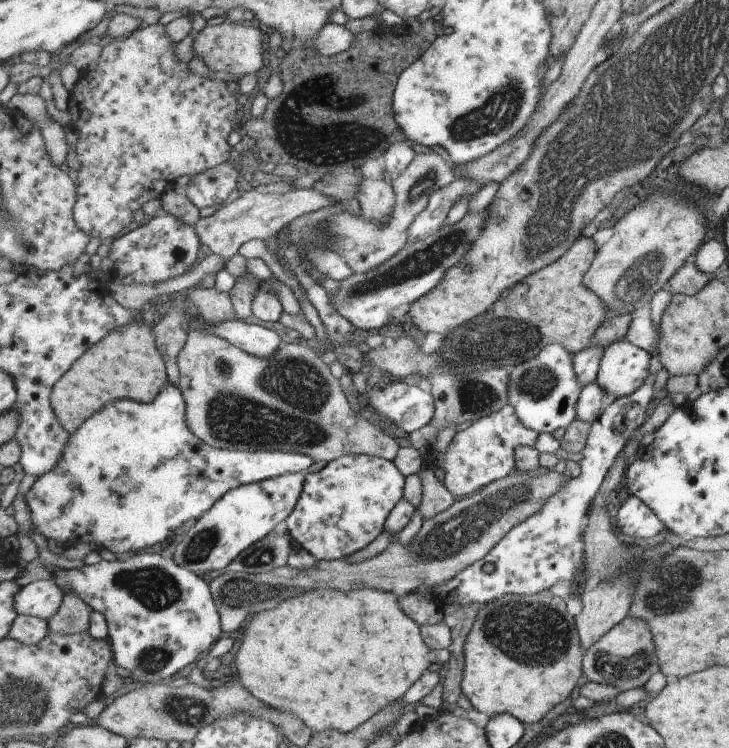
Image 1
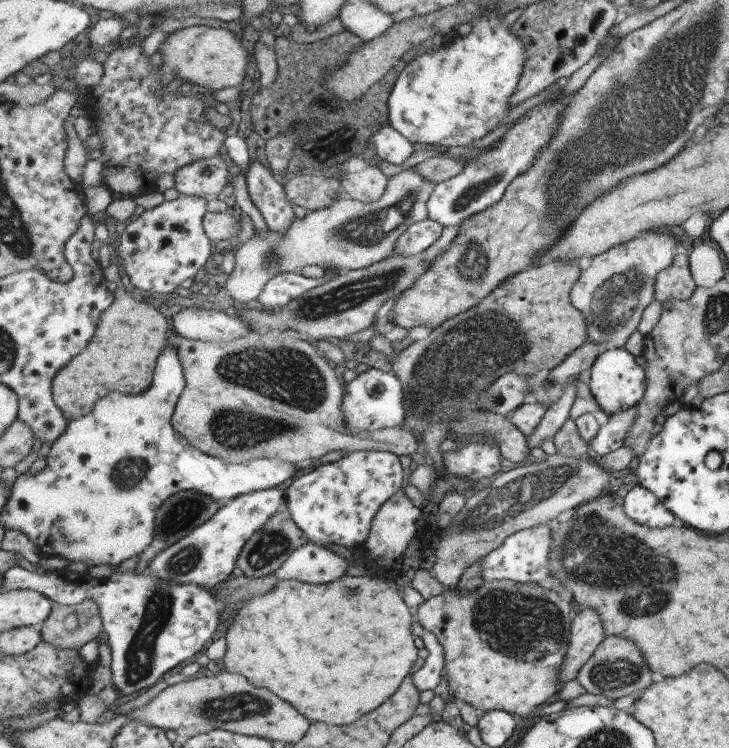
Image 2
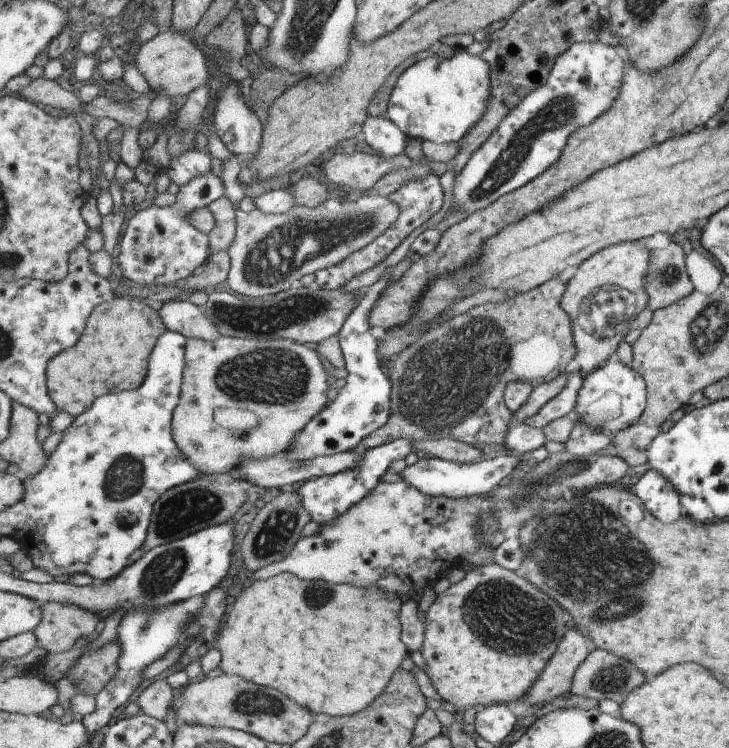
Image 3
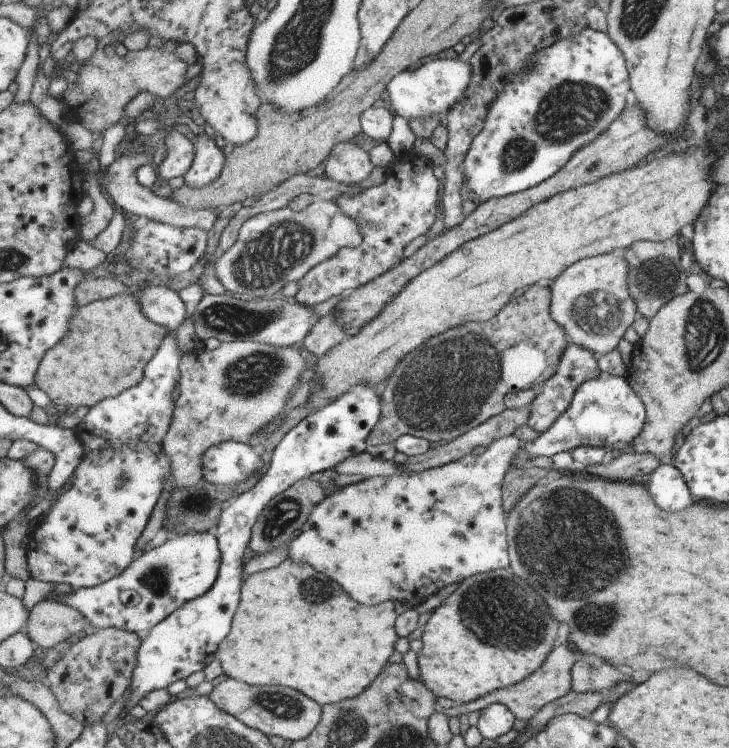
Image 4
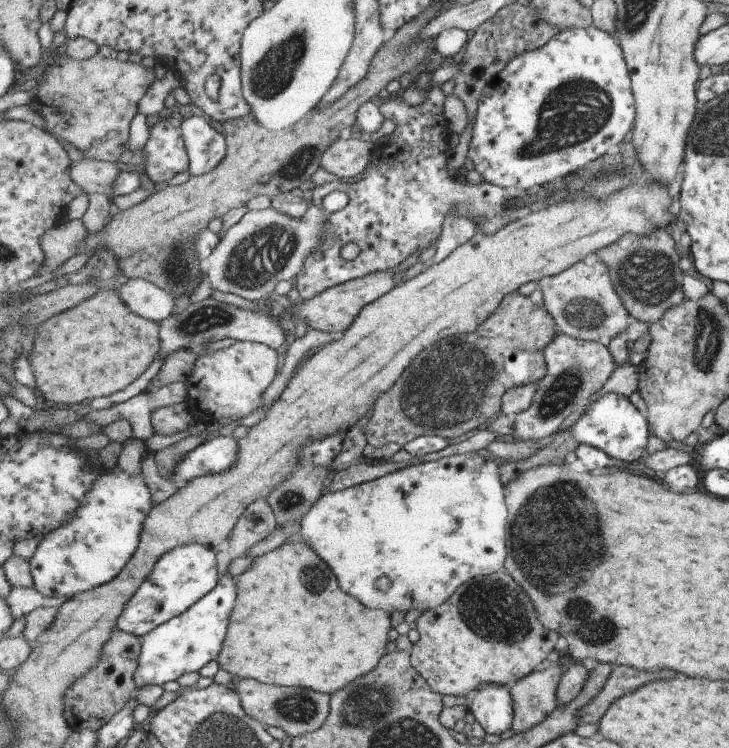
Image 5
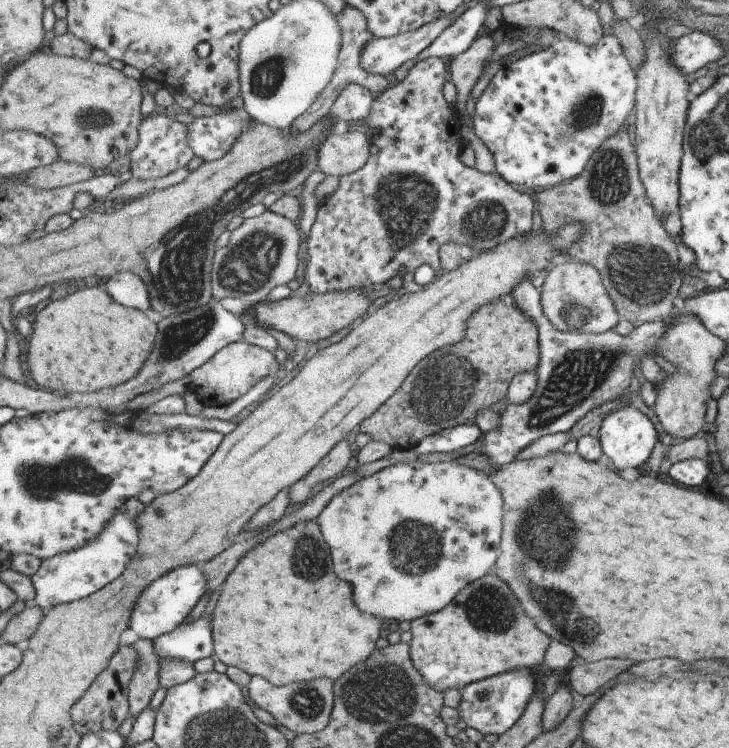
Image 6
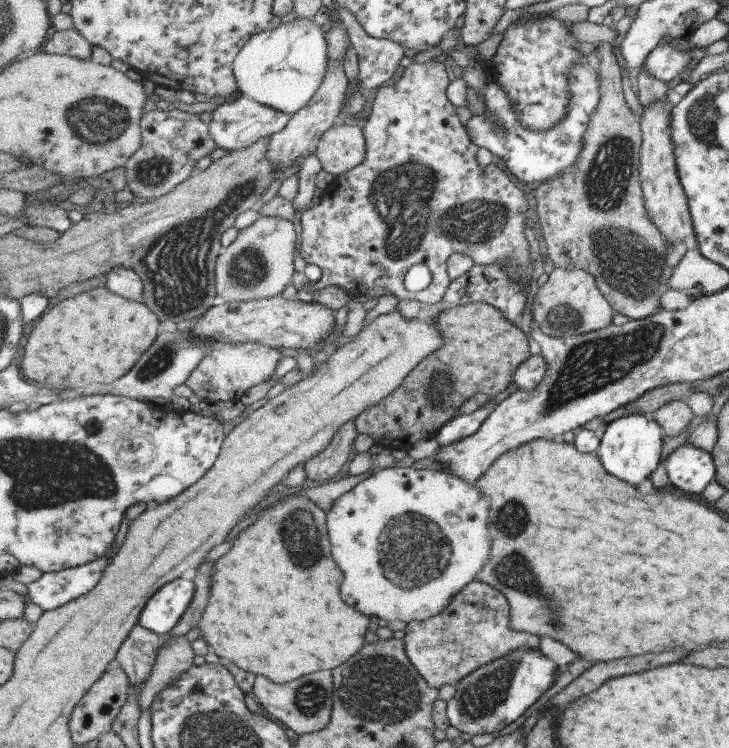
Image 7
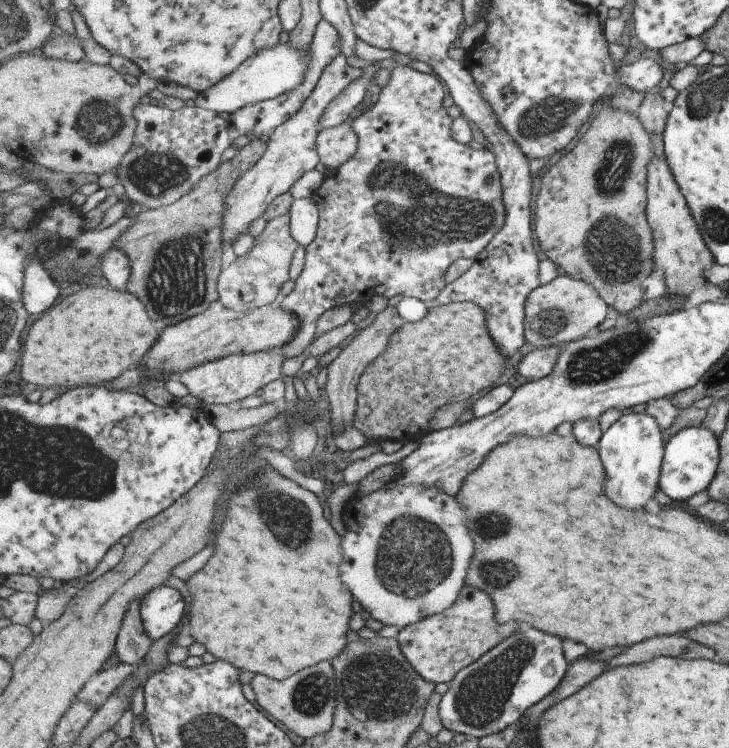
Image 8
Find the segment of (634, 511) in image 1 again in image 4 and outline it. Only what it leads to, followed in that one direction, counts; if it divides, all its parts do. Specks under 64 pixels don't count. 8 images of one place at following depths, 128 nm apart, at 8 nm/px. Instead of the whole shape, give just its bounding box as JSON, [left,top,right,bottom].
[644,462,691,514]

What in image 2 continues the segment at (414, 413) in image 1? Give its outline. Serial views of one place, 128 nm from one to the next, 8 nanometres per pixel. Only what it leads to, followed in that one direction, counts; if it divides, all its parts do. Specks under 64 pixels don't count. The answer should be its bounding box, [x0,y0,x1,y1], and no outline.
[343,367,405,432]

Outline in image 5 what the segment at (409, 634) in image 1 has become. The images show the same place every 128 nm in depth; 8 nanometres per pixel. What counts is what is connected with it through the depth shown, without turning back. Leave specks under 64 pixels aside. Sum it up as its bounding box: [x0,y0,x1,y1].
[217,538,393,694]

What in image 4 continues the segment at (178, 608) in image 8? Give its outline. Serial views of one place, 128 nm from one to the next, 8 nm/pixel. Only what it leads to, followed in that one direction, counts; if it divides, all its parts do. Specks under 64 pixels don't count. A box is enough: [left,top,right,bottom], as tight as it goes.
[44,531,222,632]

